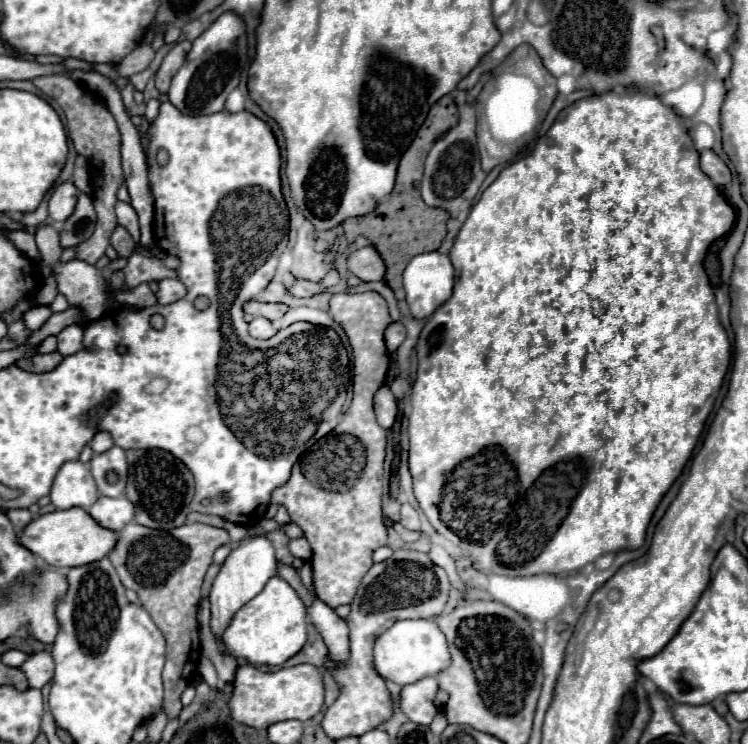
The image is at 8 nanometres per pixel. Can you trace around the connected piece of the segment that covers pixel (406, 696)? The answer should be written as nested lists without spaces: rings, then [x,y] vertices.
[[[424,678],[416,684],[408,684],[400,692],[400,708],[402,712],[418,724],[428,726],[436,716],[438,708],[434,706],[434,696],[438,692],[436,678]]]

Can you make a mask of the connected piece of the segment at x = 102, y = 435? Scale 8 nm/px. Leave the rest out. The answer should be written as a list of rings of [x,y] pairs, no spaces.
[[[98,432],[92,442],[90,442],[90,448],[94,450],[94,454],[100,454],[100,452],[106,452],[108,448],[112,448],[114,442],[112,442],[112,436],[108,432]]]

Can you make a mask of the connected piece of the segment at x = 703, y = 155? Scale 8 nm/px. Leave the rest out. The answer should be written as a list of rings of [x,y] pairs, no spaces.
[[[702,150],[700,152],[700,168],[718,186],[724,186],[724,184],[732,182],[730,168],[726,166],[726,162],[718,154],[714,154],[714,150]]]

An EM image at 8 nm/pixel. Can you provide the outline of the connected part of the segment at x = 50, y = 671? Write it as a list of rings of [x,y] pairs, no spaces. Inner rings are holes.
[[[48,650],[32,654],[22,666],[20,666],[28,678],[28,684],[32,688],[42,688],[46,682],[54,676],[54,660]]]

